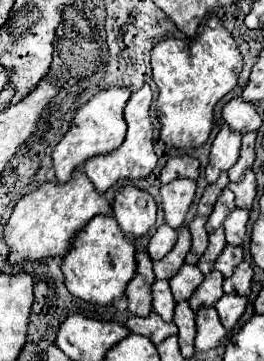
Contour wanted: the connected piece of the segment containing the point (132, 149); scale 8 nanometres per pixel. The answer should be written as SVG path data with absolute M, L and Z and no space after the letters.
M143 85L139 91L135 91L125 105L125 121L127 121L129 129L127 129L127 137L125 137L123 145L115 153L95 157L95 159L91 159L91 163L83 165L85 175L91 179L91 183L95 185L95 189L99 193L105 193L121 179L147 179L153 173L153 169L157 167L157 155L153 151L153 121L149 115L151 99L153 99L153 93L151 93L149 85Z

